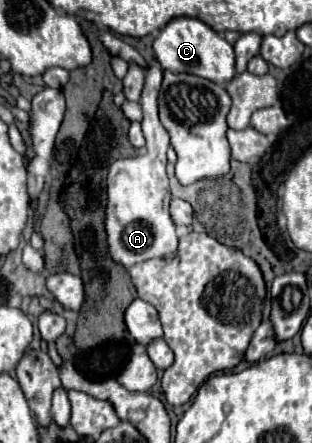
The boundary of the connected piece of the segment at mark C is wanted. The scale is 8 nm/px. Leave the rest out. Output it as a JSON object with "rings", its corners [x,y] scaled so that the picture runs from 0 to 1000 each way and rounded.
{"rings":[[[564,38],[551,43],[500,84],[494,102],[494,124],[519,156],[551,160],[551,165],[609,165],[654,174],[667,183],[686,183],[699,192],[731,187],[750,169],[750,111],[744,102],[699,79],[686,65],[673,65],[660,52],[622,38]]]}

